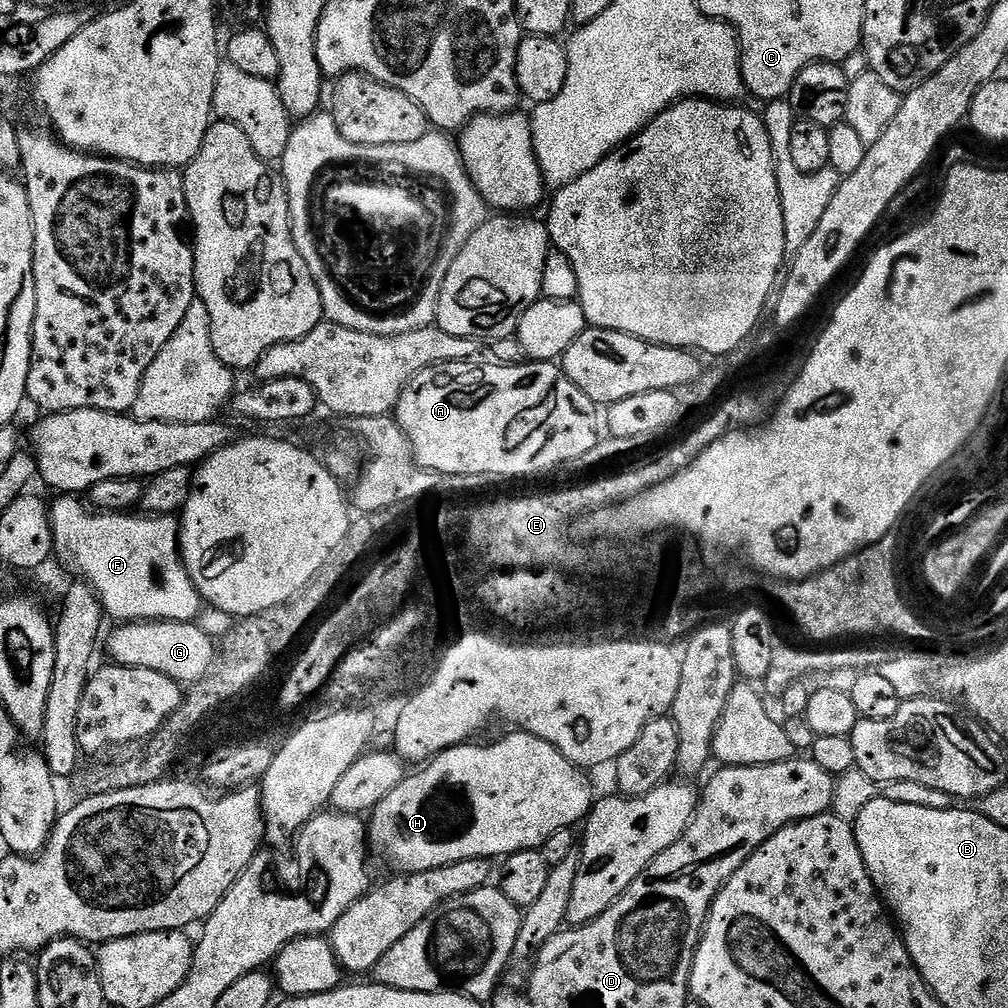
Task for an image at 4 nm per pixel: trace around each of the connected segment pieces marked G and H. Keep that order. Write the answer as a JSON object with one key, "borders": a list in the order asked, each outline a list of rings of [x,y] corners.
{"borders":[[[[124,622],[108,636],[108,652],[117,665],[156,670],[159,674],[189,686],[202,679],[216,660],[217,645],[196,622]]],[[[512,730],[509,736],[504,736],[501,740],[494,741],[493,744],[476,743],[459,744],[453,748],[447,748],[444,752],[436,753],[421,767],[425,767],[421,772],[416,772],[413,776],[412,773],[405,775],[403,782],[398,786],[394,786],[394,790],[390,790],[390,794],[386,794],[386,798],[382,798],[382,802],[378,802],[378,806],[372,809],[370,823],[368,824],[371,847],[375,851],[377,848],[382,855],[389,856],[394,863],[400,864],[399,871],[401,873],[425,872],[426,870],[434,870],[435,868],[441,868],[447,864],[462,862],[463,860],[491,861],[493,859],[492,856],[507,858],[516,852],[525,852],[528,848],[540,850],[543,849],[546,838],[550,838],[550,834],[555,834],[557,830],[562,830],[563,828],[575,829],[591,812],[594,795],[589,780],[589,773],[581,768],[580,765],[567,760],[550,742],[546,742],[542,738],[538,738],[534,734],[523,730]]]]}

